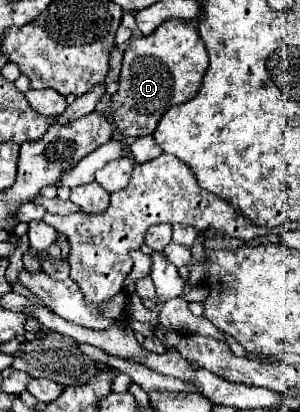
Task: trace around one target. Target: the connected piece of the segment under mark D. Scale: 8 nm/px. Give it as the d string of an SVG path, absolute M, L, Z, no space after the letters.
M170 18L150 36L130 38L122 60L122 72L118 80L120 86L118 92L110 98L112 126L124 138L152 134L168 108L184 104L194 94L198 94L206 68L208 54L194 22Z

